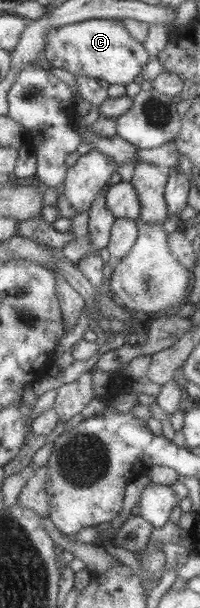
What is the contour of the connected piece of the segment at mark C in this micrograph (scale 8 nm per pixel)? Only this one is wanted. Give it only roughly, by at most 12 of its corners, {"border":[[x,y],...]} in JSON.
{"border":[[120,19],[53,27],[50,66],[109,84],[138,81],[152,58]]}

